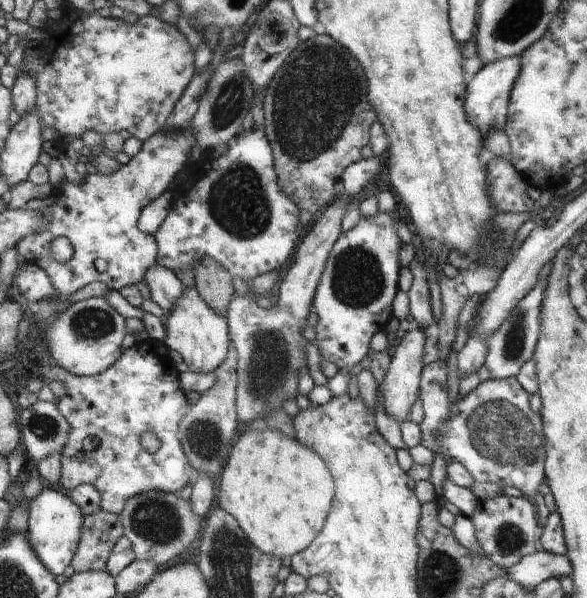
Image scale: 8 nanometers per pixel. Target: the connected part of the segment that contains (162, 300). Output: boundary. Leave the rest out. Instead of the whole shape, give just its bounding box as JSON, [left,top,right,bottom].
[143,263,184,314]

